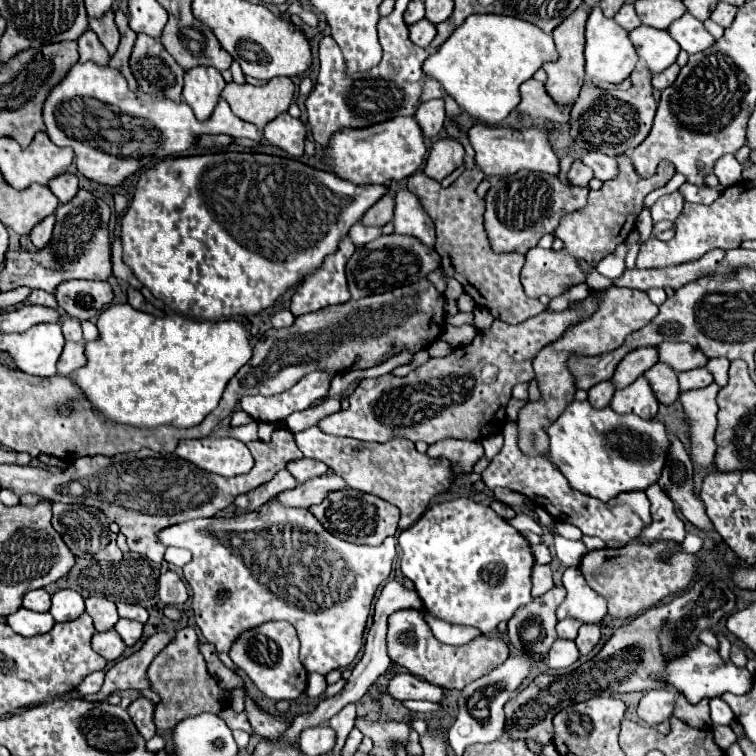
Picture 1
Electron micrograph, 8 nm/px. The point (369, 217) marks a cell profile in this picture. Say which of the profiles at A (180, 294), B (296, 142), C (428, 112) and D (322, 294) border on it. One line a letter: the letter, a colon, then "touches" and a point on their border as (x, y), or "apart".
A: touches (371, 206)
B: apart
C: apart
D: apart

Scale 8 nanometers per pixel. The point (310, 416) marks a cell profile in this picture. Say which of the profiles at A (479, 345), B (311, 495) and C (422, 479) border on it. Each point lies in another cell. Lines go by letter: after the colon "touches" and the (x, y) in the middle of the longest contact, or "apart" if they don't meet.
A: touches (326, 416)
B: apart
C: touches (305, 428)

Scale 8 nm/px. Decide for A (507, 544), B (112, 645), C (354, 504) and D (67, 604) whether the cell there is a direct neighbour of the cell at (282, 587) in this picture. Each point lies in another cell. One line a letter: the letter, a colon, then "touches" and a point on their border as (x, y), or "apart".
A: touches (397, 547)
B: apart
C: touches (342, 538)
D: apart

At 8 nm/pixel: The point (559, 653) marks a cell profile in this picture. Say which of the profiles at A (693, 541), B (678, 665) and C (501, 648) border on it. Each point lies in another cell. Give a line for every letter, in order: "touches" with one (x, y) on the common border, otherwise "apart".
A: apart
B: apart
C: apart

